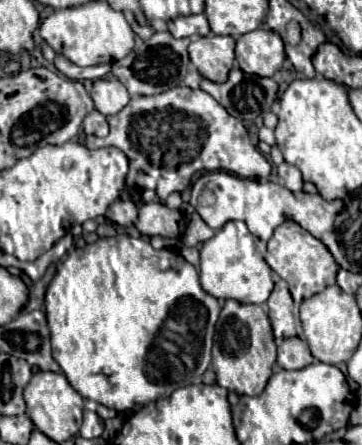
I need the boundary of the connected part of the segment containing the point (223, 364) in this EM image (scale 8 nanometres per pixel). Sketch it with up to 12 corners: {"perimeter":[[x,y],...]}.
{"perimeter":[[227,300],[217,322],[217,384],[261,394],[277,346],[263,306]]}

